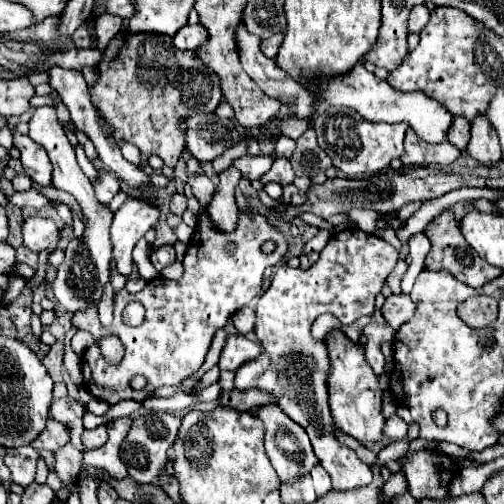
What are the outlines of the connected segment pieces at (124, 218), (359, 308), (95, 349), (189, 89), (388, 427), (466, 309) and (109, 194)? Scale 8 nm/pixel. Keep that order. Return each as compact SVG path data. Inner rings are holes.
M128 197L122 203L122 207L116 211L110 235L112 235L116 269L126 279L130 277L132 267L134 267L132 249L146 235L146 231L154 227L156 219L158 219L158 209L154 205L148 205L132 197Z
M346 229L328 241L312 267L292 269L280 265L272 277L270 289L258 299L256 307L254 333L264 351L260 359L244 363L244 367L236 371L236 389L244 391L258 387L274 393L282 411L308 431L314 453L328 471L334 489L370 485L372 471L352 449L340 445L332 435L334 423L328 411L328 391L324 387L328 375L328 353L322 341L310 337L310 327L322 313L336 315L344 325L364 315L372 315L374 299L384 287L396 261L398 251L390 243L360 229Z
M198 175L192 181L192 193L200 203L200 213L196 231L192 235L192 241L188 243L188 251L182 261L184 275L180 279L156 277L148 281L146 287L138 293L128 293L126 289L116 293L114 321L108 329L102 329L96 307L92 305L88 307L88 311L84 311L84 315L72 317L72 323L78 325L82 331L90 331L96 341L100 341L104 335L116 335L124 345L124 357L118 365L112 365L104 359L98 343L88 347L82 355L82 375L86 389L96 399L102 399L110 405L122 399L144 401L156 387L178 385L182 379L196 373L206 359L216 331L226 327L234 311L238 311L242 305L250 303L254 297L260 295L264 269L280 263L288 251L288 241L284 233L254 207L248 207L246 211L240 209L234 231L226 233L214 227L208 215L208 207L216 193L216 185L208 175ZM228 241L236 243L234 255L224 253L224 243ZM264 241L274 241L276 251L264 255L260 251ZM130 301L140 301L146 309L146 317L140 327L128 327L122 323L122 311ZM134 375L146 377L148 383L144 389L136 391L130 387L130 379Z
M120 33L116 35L106 49L102 51L102 59L98 63L98 79L88 87L94 107L98 107L112 127L112 137L118 147L122 143L132 143L140 149L142 163L148 163L150 155L160 155L166 165L174 167L180 159L182 149L186 147L186 119L200 113L214 113L220 101L224 99L220 89L220 77L212 67L204 65L196 53L192 51L176 51L172 37L156 35L156 33Z
M393 415L386 419L386 425L384 425L384 435L386 437L390 437L390 439L404 439L406 431L408 431L408 423L402 421L398 415Z
M470 297L458 307L458 317L472 329L488 327L496 321L498 303L492 297Z
M102 171L102 173L100 173L100 181L94 183L94 191L96 191L96 197L98 197L102 203L108 203L108 201L112 201L112 197L120 191L120 183L118 183L118 179L116 179L112 173Z

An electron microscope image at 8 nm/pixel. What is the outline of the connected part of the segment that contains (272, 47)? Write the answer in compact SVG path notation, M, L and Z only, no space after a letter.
M278 33L278 35L270 37L270 39L264 39L264 41L260 43L260 51L262 51L266 57L274 59L276 53L278 53L278 49L280 49L280 43L282 43L282 35Z

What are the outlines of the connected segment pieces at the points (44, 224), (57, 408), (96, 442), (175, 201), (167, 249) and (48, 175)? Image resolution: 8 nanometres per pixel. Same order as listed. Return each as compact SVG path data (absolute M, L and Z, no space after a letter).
M38 215L24 219L22 237L24 237L24 245L34 253L40 253L42 249L54 251L60 241L56 223L52 219L44 219Z
M61 398L54 400L52 407L50 407L50 415L64 423L64 425L70 425L70 435L76 435L80 439L80 433L82 433L82 417L84 417L86 409L77 403L76 401L68 401L67 398Z
M106 425L102 427L96 427L96 429L84 429L82 433L82 445L86 449L96 449L96 447L102 447L104 445L104 439L108 439L108 433L106 433Z
M176 193L176 195L172 197L170 211L172 211L174 215L182 215L182 213L186 211L186 205L188 205L188 199L186 199L186 195L182 195L182 193Z
M162 245L162 247L158 247L158 249L150 255L150 261L152 261L152 265L154 265L158 271L162 271L162 269L168 267L170 263L174 263L174 261L176 261L176 255L174 255L172 245Z
M12 129L12 137L14 137L14 147L20 151L20 161L24 165L24 171L38 183L44 187L50 187L50 179L52 179L52 163L44 151L44 147L40 147L36 141L32 141L28 135L22 135L20 131Z

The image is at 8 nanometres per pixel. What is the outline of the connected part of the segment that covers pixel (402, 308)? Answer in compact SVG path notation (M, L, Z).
M390 295L388 299L386 299L386 303L382 305L382 317L386 319L386 323L394 329L394 331L398 331L408 319L412 319L412 315L414 315L414 303L412 303L412 299L408 297L408 295Z

